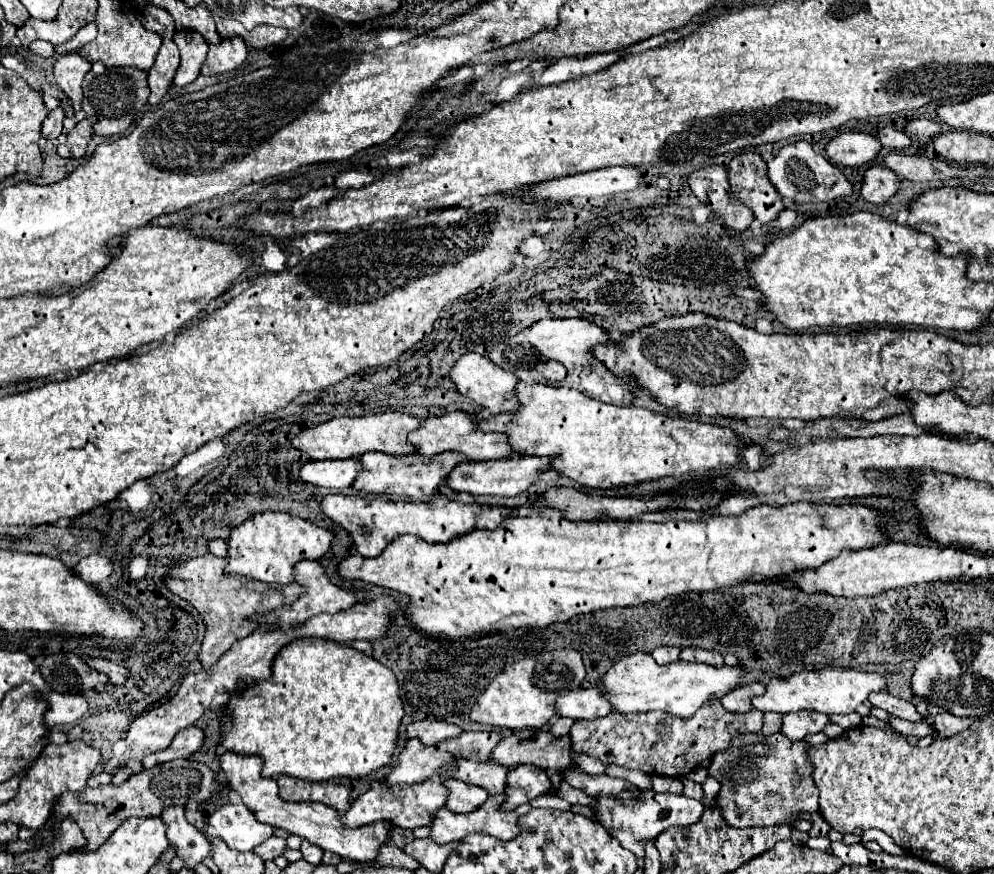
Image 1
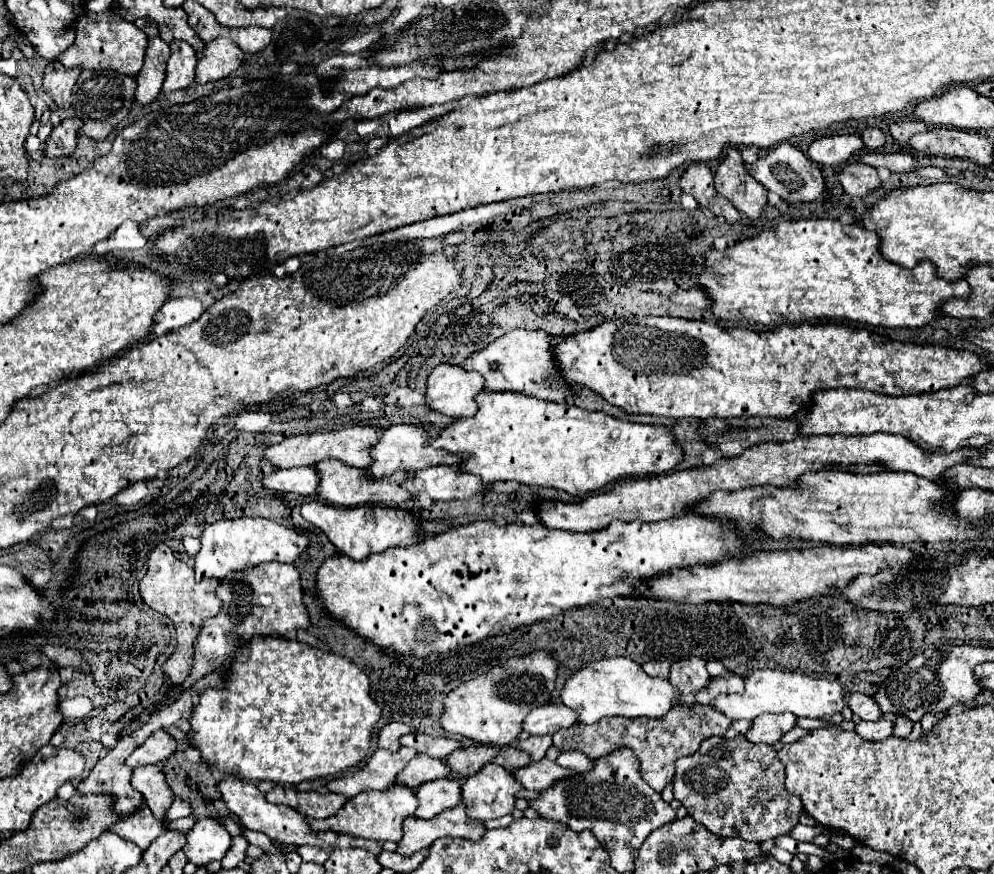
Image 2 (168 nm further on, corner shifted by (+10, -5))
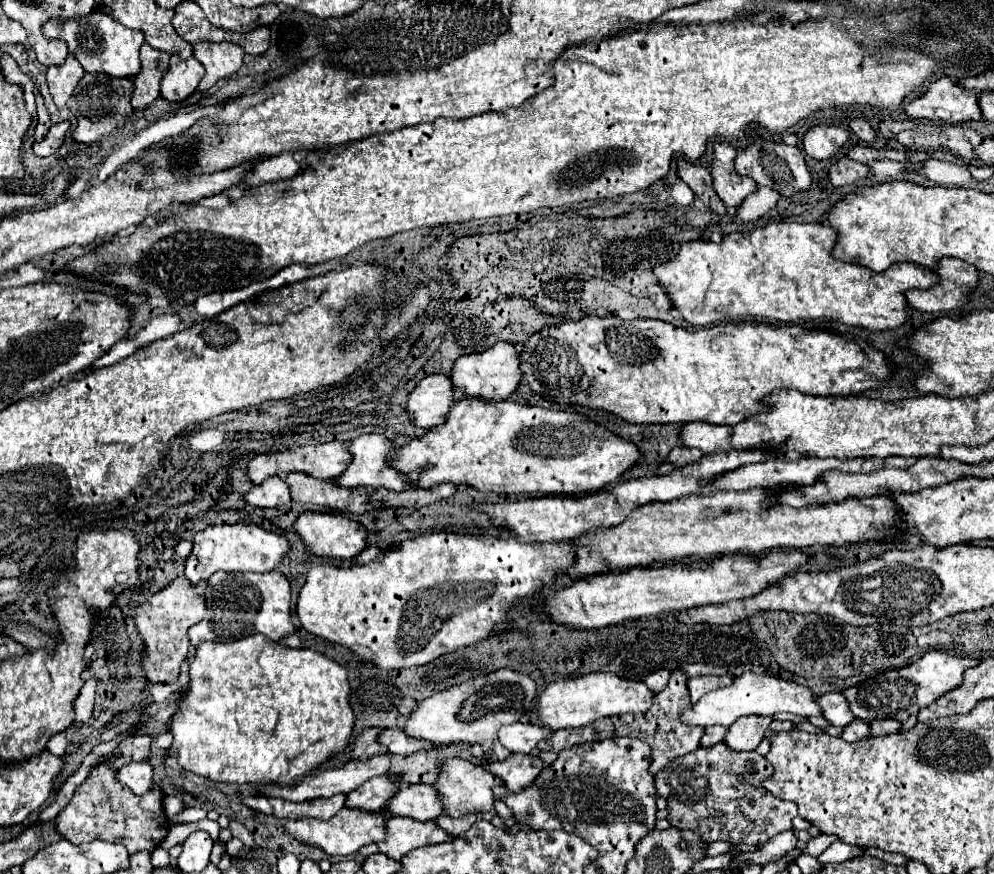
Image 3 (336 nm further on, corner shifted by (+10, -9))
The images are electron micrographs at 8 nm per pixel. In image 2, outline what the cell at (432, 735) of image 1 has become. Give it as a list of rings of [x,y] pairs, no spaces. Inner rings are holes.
[[[391,722],[387,726],[383,726],[377,734],[377,746],[379,748],[385,748],[385,750],[399,750],[401,744],[399,744],[399,736],[403,734],[409,734],[409,732],[415,732],[411,726],[403,724],[403,722]]]

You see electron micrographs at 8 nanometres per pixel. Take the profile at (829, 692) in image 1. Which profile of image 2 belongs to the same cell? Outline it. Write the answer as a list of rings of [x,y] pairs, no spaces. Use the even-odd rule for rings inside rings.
[[[755,670],[745,678],[745,692],[743,694],[721,694],[713,700],[711,708],[725,714],[731,720],[753,720],[763,712],[791,712],[795,716],[805,718],[823,718],[839,714],[845,708],[847,690],[833,680],[827,678],[809,678],[797,672],[779,672],[779,670]]]

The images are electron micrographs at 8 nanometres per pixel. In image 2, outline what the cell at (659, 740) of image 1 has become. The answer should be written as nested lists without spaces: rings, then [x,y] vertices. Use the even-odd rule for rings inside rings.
[[[687,658],[673,662],[669,682],[677,688],[677,704],[673,704],[673,712],[667,712],[665,716],[657,720],[649,718],[637,718],[637,720],[621,720],[621,716],[611,716],[605,720],[599,720],[597,724],[573,724],[557,734],[553,734],[553,746],[561,750],[579,750],[587,758],[595,760],[597,756],[605,756],[615,748],[631,748],[639,760],[641,760],[641,776],[643,780],[657,792],[661,792],[671,780],[675,770],[675,760],[681,756],[689,756],[691,752],[697,752],[699,744],[709,736],[723,736],[729,728],[731,720],[723,718],[723,714],[709,710],[703,704],[697,704],[695,692],[707,686],[711,676],[705,670],[703,658]]]

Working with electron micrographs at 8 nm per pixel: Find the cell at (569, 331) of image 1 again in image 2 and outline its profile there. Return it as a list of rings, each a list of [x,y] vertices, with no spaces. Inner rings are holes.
[[[513,330],[501,338],[497,338],[487,348],[473,352],[465,362],[465,370],[477,370],[485,378],[485,390],[491,392],[521,392],[533,394],[541,400],[553,402],[569,402],[571,392],[565,380],[557,370],[557,362],[551,352],[551,334],[543,330]]]

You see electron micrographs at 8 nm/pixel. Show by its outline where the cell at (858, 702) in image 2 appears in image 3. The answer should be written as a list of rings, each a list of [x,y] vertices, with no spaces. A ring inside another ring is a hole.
[[[829,692],[819,698],[819,704],[823,708],[823,716],[833,724],[833,726],[847,726],[853,722],[855,714],[849,708],[847,698],[841,692]]]

